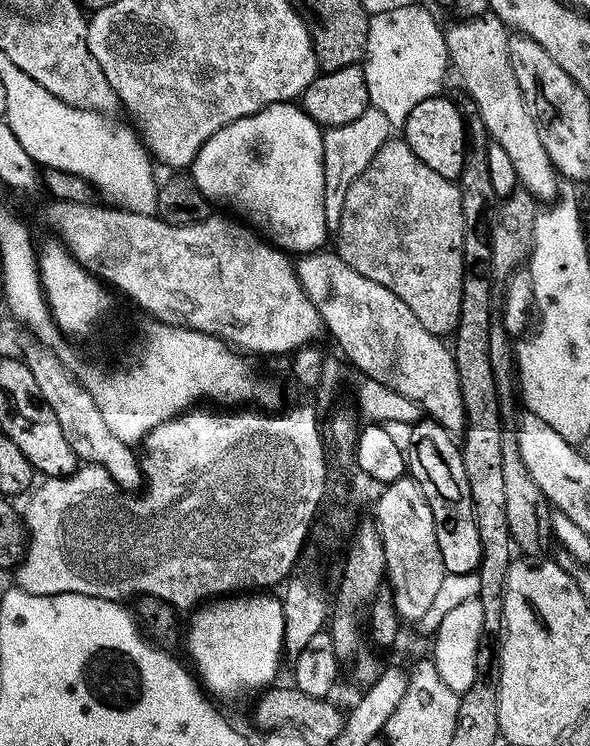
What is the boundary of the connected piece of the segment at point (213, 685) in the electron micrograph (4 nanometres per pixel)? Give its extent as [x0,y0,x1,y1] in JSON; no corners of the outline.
[188,594,285,705]

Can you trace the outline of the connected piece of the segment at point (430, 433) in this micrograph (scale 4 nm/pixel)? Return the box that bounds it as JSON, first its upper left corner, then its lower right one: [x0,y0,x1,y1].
[406,418,482,573]

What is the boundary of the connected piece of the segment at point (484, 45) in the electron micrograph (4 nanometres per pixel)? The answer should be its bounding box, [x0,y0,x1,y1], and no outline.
[444,14,558,201]

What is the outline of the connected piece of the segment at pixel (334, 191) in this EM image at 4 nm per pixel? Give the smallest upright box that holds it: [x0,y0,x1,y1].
[324,106,394,229]

